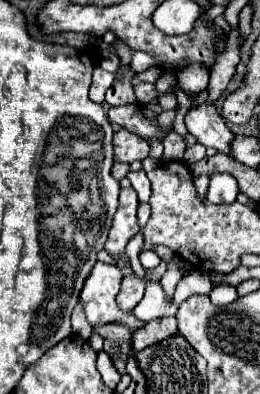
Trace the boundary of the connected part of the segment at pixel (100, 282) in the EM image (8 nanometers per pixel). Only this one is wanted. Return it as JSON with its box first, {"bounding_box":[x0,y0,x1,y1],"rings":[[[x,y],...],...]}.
{"bounding_box":[81,261,145,331],"rings":[[[97,261],[93,267],[93,273],[87,277],[85,287],[81,291],[81,303],[87,313],[87,321],[95,325],[105,325],[105,323],[119,323],[129,327],[131,331],[139,329],[145,325],[133,313],[125,313],[117,307],[115,297],[121,289],[121,271],[115,265],[107,265]]]}

